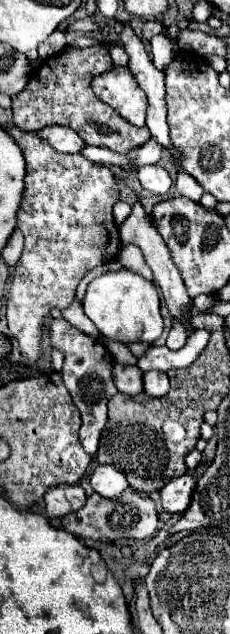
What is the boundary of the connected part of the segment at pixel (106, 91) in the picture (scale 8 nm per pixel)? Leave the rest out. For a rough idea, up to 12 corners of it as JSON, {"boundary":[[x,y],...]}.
{"boundary":[[128,67],[92,81],[94,93],[136,127],[146,95]]}

